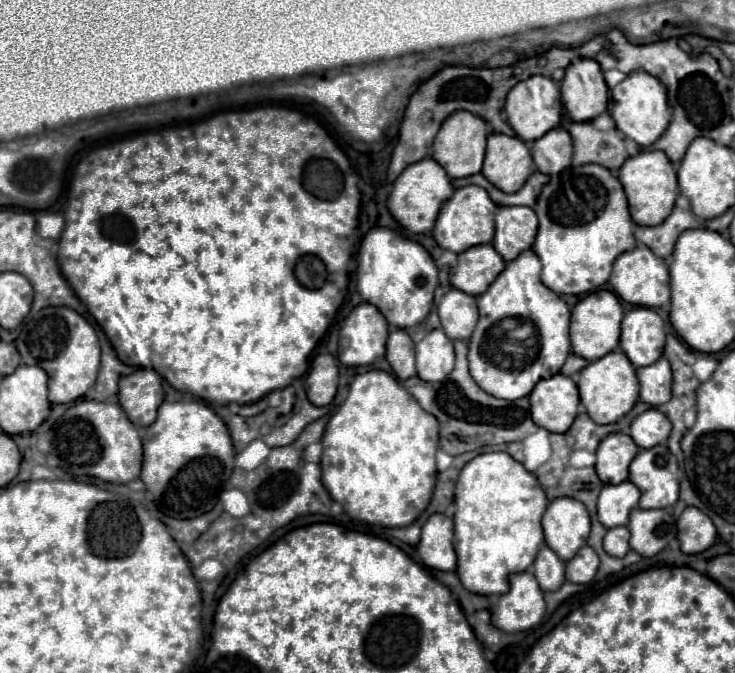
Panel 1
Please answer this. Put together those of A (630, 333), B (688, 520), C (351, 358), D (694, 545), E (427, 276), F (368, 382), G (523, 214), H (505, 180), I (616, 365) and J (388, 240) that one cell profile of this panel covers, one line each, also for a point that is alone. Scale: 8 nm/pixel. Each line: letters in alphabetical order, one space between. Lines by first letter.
A
B D
C
E J
F
G
H
I

